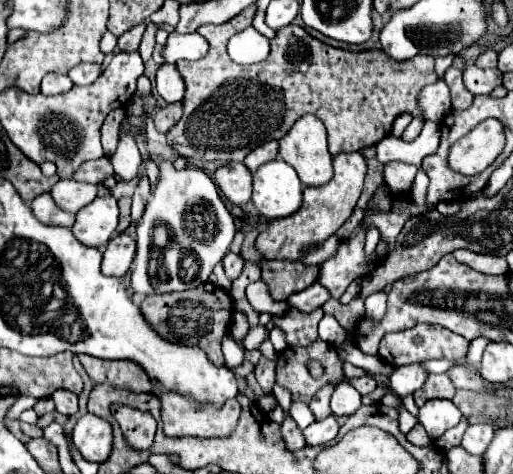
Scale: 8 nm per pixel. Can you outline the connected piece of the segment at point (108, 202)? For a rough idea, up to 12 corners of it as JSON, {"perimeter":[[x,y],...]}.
{"perimeter":[[114,195],[76,213],[74,237],[98,247],[118,225]]}

